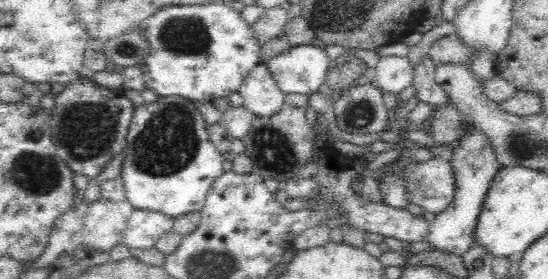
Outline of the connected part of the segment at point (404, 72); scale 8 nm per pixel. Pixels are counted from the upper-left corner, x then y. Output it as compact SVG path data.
M384 56L376 66L377 77L383 91L398 93L413 85L414 69L407 57Z

